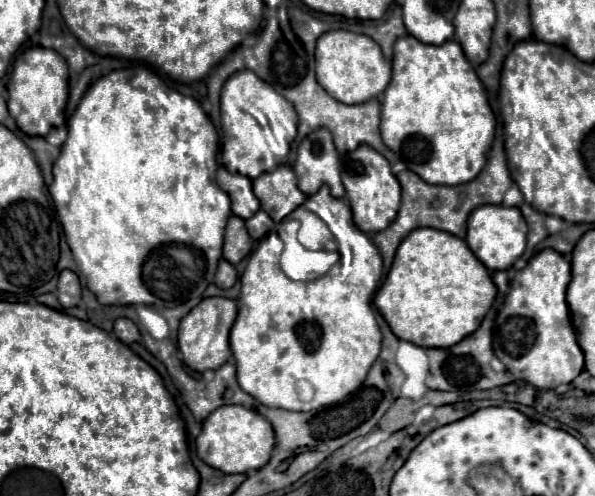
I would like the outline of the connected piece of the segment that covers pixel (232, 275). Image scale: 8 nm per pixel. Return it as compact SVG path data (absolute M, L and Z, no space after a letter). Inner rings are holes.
M221 259L221 265L219 265L217 277L215 277L215 285L221 287L221 289L229 289L229 287L233 287L235 281L237 281L237 271L235 271L235 267L233 267L229 261Z

